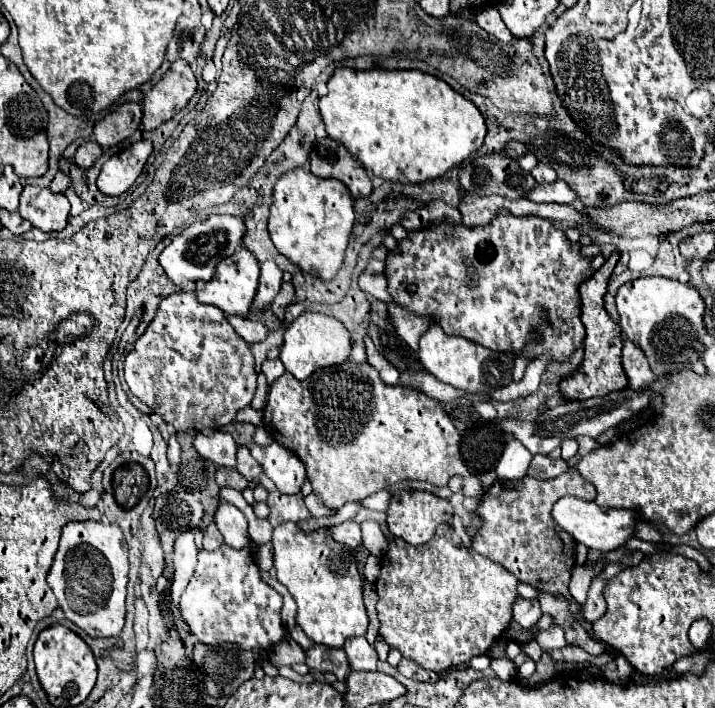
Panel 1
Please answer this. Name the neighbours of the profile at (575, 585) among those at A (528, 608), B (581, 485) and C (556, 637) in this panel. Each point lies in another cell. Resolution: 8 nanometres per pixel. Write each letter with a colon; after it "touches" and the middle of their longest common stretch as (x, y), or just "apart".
A: apart
B: touches (569, 591)
C: apart

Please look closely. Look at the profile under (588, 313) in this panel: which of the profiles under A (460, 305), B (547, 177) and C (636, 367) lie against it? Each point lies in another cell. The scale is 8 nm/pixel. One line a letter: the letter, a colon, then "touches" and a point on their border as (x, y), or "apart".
A: touches (580, 307)
B: apart
C: touches (622, 365)

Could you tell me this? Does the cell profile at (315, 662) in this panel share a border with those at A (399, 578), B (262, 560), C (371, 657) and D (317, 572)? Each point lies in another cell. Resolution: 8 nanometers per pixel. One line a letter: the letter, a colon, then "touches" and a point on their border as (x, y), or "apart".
A: apart
B: apart
C: touches (347, 658)
D: touches (328, 645)

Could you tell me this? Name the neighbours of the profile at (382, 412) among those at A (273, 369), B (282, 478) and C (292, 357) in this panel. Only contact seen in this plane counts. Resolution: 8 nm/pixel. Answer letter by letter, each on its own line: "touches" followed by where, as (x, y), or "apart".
A: touches (278, 377)
B: touches (295, 455)
C: touches (316, 371)

